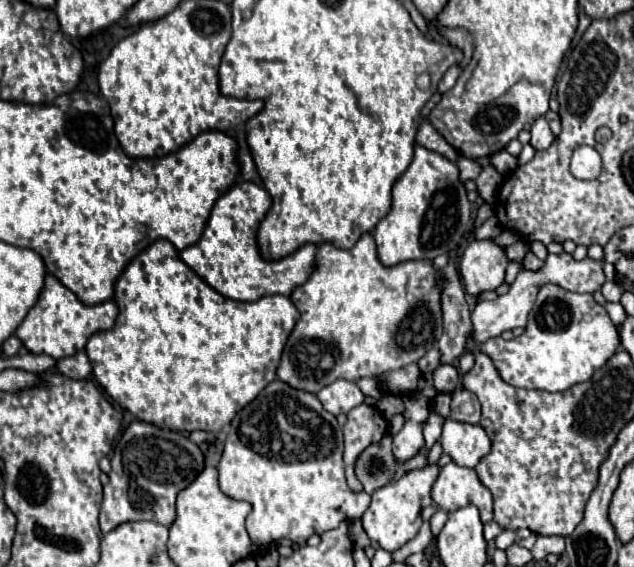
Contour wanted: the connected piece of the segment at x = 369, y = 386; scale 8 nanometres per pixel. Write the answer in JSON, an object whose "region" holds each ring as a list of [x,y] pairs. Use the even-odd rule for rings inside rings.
{"region":[[[359,378],[357,386],[361,388],[361,392],[365,396],[381,396],[381,390],[379,390],[379,384],[375,378]]]}

